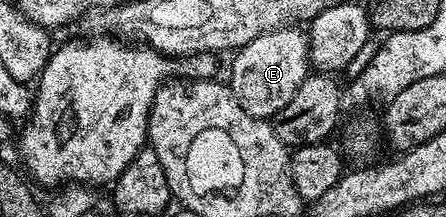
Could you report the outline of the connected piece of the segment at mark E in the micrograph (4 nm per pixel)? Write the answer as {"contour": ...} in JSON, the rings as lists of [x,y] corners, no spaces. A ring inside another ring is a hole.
{"contour":[[[297,28],[269,30],[260,34],[251,44],[241,47],[232,55],[233,82],[231,89],[234,96],[243,104],[251,116],[272,119],[295,96],[295,88],[303,84],[305,75],[310,73],[309,39]]]}

